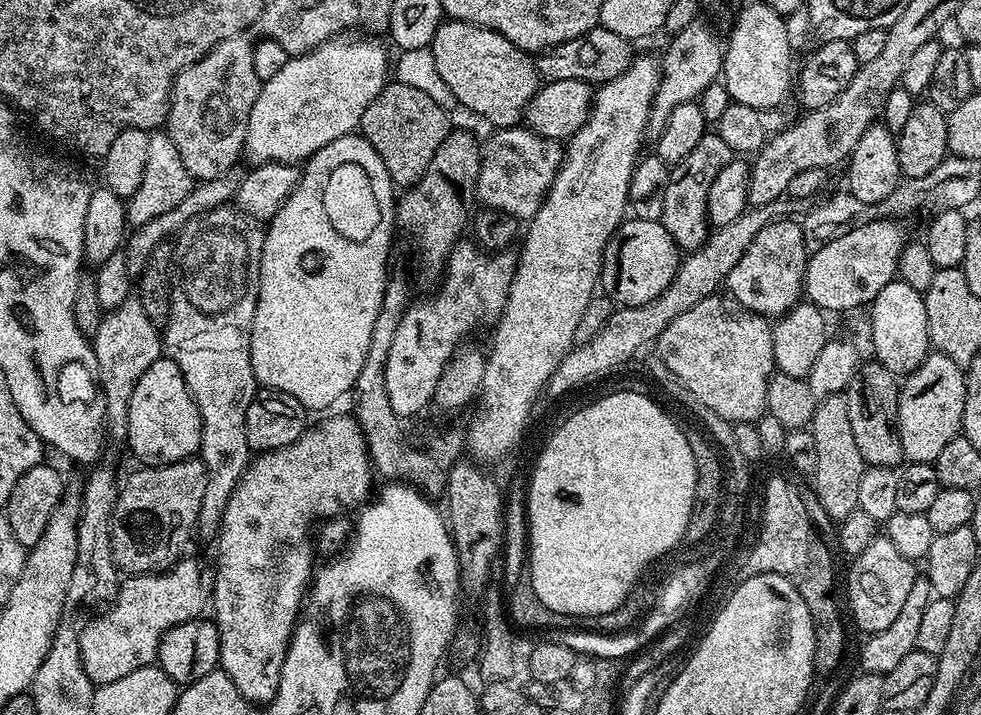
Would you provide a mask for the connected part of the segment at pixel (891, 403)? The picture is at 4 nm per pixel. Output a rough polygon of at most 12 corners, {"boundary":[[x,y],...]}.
{"boundary":[[861,363],[846,410],[865,465],[904,460],[896,425],[900,384]]}

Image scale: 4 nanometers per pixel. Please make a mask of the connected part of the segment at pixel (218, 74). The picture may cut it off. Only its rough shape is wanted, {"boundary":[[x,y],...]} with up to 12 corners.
{"boundary":[[226,38],[172,84],[166,131],[193,181],[237,167],[262,83]]}

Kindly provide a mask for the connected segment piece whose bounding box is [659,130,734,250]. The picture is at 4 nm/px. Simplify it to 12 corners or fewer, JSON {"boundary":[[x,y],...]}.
{"boundary":[[716,130],[668,173],[660,223],[681,250],[710,233],[710,182],[734,158]]}

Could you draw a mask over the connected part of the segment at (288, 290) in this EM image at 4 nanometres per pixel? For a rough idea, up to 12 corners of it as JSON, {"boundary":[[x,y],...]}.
{"boundary":[[359,134],[267,221],[257,385],[355,389],[398,199]]}

